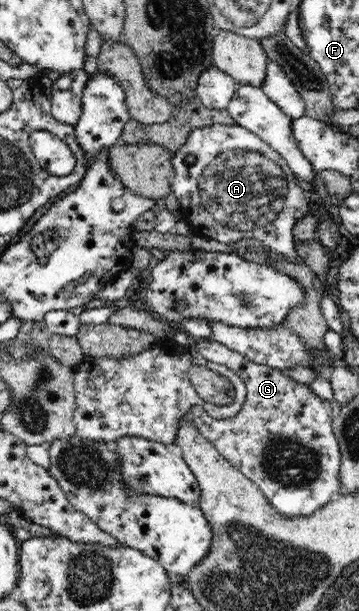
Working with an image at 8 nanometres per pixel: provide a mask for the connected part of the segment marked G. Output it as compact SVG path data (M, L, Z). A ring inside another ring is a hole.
M197 338L195 347L209 361L225 365L234 371L245 381L246 385L245 404L241 412L235 416L215 420L205 414L201 405L193 405L188 412L187 418L210 443L215 445L221 456L251 482L257 483L269 503L289 518L311 515L342 493L341 451L333 430L336 409L333 408L332 403L317 398L308 385L295 381L277 368L255 363L213 339Z

